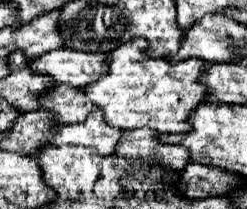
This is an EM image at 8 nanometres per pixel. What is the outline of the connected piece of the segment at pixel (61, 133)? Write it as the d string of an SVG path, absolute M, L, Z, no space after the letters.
M93 110L85 122L57 124L53 128L53 140L49 144L83 144L101 156L109 156L113 152L113 144L117 144L117 138L121 138L121 130L105 126L101 120L101 110Z

